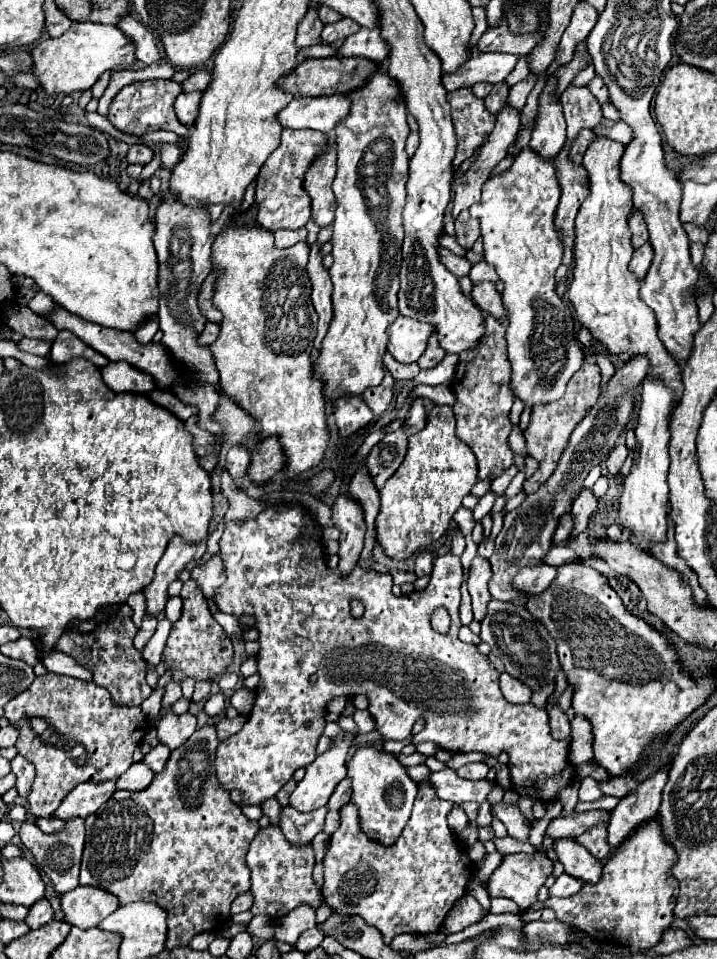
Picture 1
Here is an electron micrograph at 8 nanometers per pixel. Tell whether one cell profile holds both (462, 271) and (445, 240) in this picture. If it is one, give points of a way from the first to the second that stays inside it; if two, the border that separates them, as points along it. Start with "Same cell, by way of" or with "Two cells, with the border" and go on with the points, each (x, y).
Two cells, with the border (440, 247), (449, 249), (450, 251), (452, 251), (452, 253), (454, 253), (454, 255), (457, 255), (458, 257), (465, 257)

